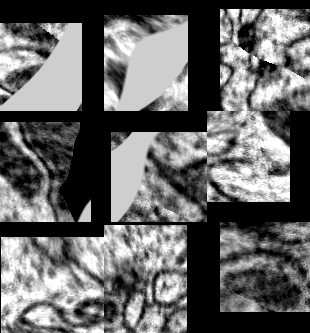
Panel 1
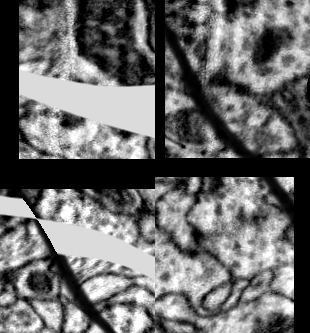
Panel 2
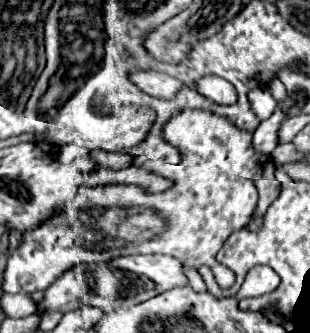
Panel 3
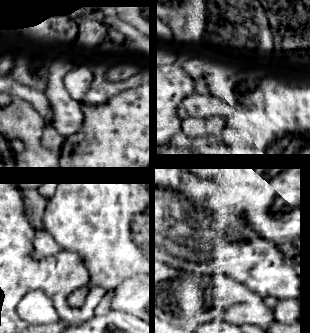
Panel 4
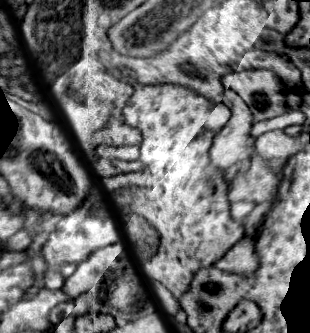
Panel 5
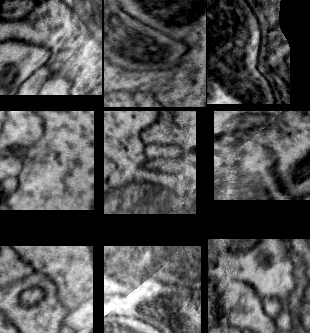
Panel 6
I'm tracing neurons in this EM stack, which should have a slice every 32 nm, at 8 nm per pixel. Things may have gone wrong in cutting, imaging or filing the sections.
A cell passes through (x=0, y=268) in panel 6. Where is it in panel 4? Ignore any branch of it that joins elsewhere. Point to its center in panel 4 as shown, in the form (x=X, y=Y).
(x=44, y=247)

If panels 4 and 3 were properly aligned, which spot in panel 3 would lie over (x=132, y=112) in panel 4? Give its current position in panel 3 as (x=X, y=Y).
(x=211, y=135)

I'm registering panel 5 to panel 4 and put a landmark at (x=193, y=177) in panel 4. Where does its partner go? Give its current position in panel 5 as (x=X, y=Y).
(x=117, y=179)

